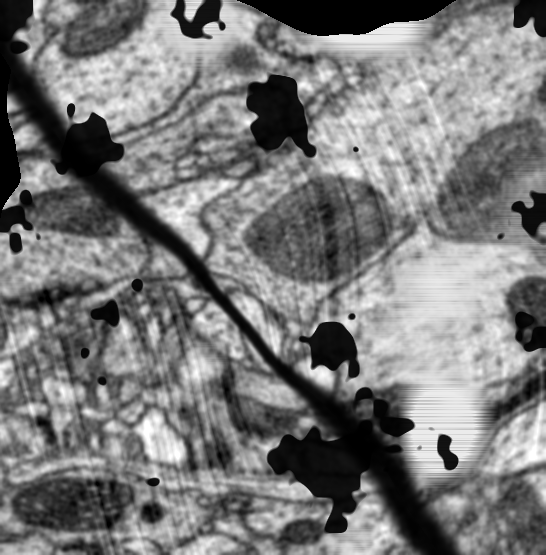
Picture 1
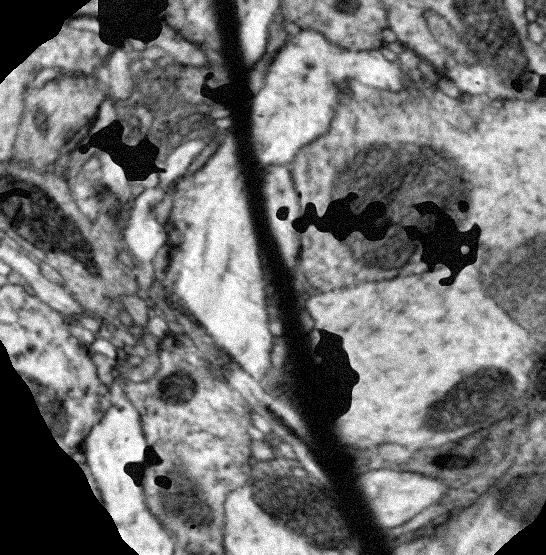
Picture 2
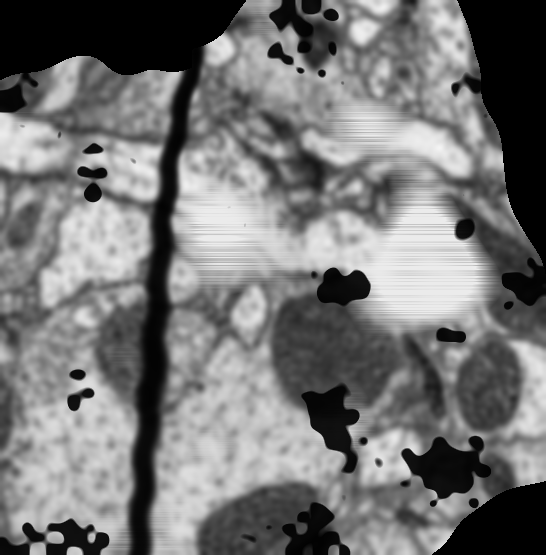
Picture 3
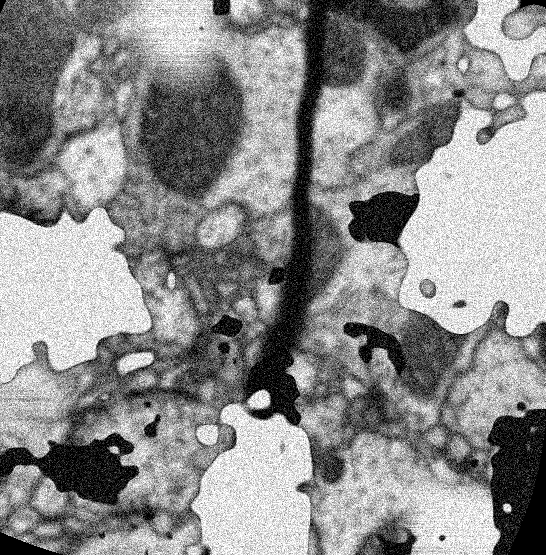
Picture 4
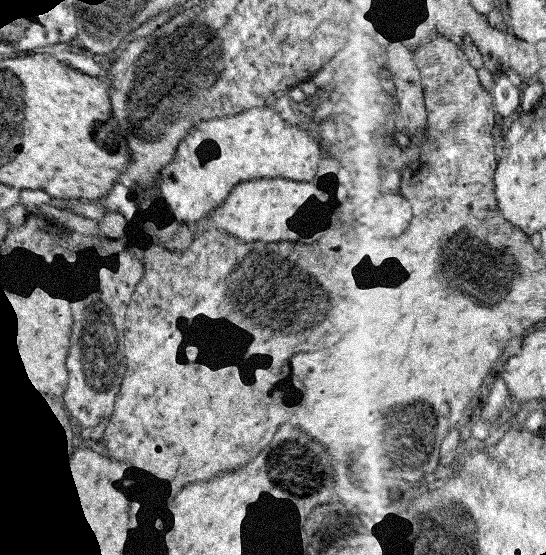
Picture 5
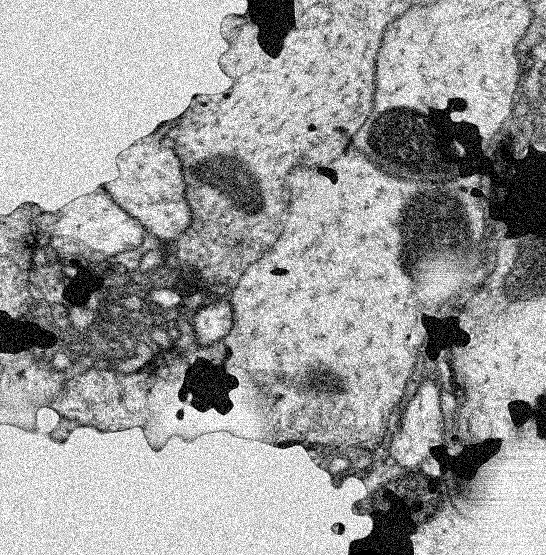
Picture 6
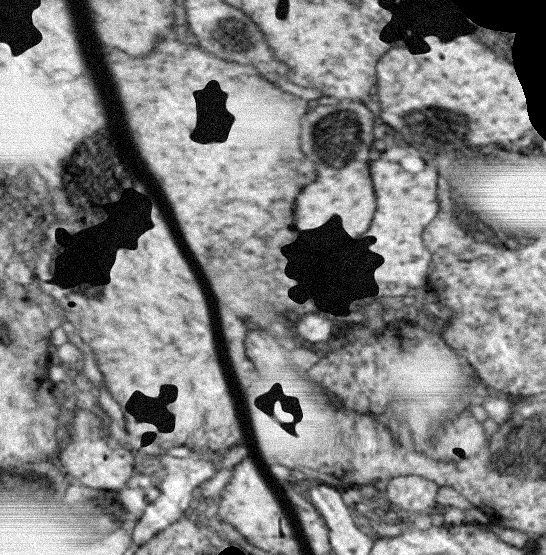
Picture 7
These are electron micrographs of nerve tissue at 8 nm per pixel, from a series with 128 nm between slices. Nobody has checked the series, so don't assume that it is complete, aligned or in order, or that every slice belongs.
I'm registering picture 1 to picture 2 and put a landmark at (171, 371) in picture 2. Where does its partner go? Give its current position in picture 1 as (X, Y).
(286, 541)

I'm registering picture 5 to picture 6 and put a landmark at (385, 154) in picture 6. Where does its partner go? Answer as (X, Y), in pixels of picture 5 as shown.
(316, 435)

